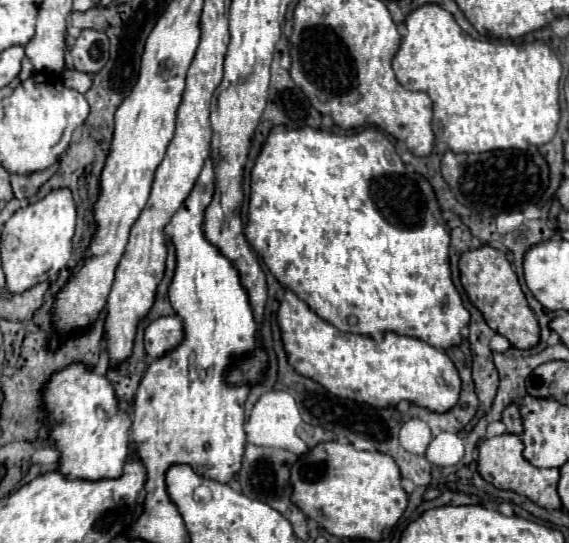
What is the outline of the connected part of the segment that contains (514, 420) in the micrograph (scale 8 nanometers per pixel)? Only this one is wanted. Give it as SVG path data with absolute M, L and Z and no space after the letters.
M511 404L509 408L505 408L503 418L501 418L507 426L507 432L511 434L523 434L523 422L521 422L521 414L519 414L519 406Z

